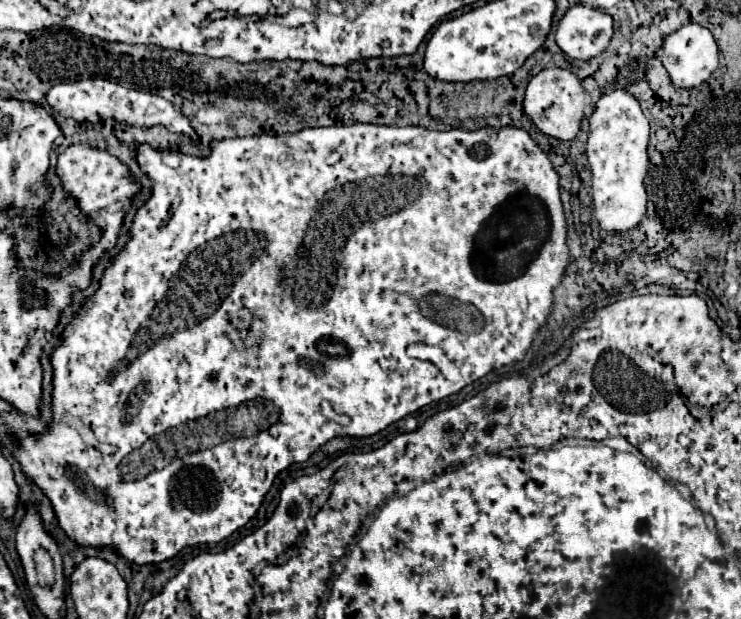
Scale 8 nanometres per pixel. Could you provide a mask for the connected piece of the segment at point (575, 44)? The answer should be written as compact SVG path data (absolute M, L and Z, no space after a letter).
M576 3L558 21L556 45L572 59L592 59L610 45L612 35L612 15Z

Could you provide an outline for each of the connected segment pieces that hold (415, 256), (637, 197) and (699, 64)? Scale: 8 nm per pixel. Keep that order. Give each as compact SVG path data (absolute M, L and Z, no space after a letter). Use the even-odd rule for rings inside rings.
M354 123L354 125L340 125L340 127L314 127L314 129L302 129L302 131L296 131L296 133L286 133L286 135L270 135L270 133L266 133L266 135L248 135L248 137L232 137L232 139L222 139L222 141L212 141L212 143L210 143L210 155L208 155L208 157L192 157L192 155L186 155L186 153L182 153L182 151L180 151L180 149L166 149L166 151L156 151L156 149L154 149L154 147L150 147L150 145L148 145L148 143L144 143L144 145L138 145L138 147L134 147L134 153L136 153L136 161L138 161L138 165L140 165L140 169L142 169L142 173L144 173L144 175L146 175L146 177L148 177L148 179L150 179L150 181L152 181L152 193L150 193L150 197L148 197L148 201L146 201L146 203L144 203L144 205L142 205L142 207L138 207L138 209L136 209L136 213L134 213L134 219L132 219L132 227L130 227L130 239L128 239L128 243L126 243L126 245L124 245L124 249L122 249L122 251L120 251L120 253L118 253L118 255L114 255L114 257L112 257L112 259L110 259L110 265L108 265L108 267L106 267L106 271L104 271L104 275L102 275L102 279L100 279L100 289L98 289L98 291L96 291L96 293L94 293L94 295L92 295L92 297L90 297L90 299L86 299L86 301L84 301L84 303L82 303L82 309L80 309L80 313L76 313L76 317L74 317L74 319L72 319L72 323L68 323L68 327L66 327L66 329L64 329L64 331L62 331L62 335L60 335L60 341L58 341L58 345L56 345L56 349L54 349L54 351L52 351L52 355L50 355L50 365L52 365L52 377L53 377L53 380L52 380L52 384L53 384L53 391L52 391L52 423L50 423L50 425L48 425L48 429L46 429L46 431L44 431L44 433L34 433L34 435L26 435L26 437L20 437L20 435L16 435L16 447L14 447L14 451L16 451L16 453L14 453L14 459L16 459L16 461L18 461L18 463L20 463L20 467L22 467L22 471L24 471L24 475L26 475L26 477L28 477L28 479L30 479L30 481L32 481L32 483L34 483L34 485L38 485L38 487L40 487L40 489L42 489L42 491L44 491L44 495L46 495L46 497L48 497L48 499L50 499L50 503L52 503L52 507L54 507L54 513L56 513L56 521L58 521L58 525L60 525L60 527L62 527L62 529L64 529L64 533L66 533L66 535L68 535L68 539L72 539L72 541L74 541L74 543L76 543L76 545L80 545L80 547L108 547L108 549L112 549L112 551L116 551L116 553L118 553L118 555L120 555L120 557L124 557L124 559L128 559L128 561L132 561L132 563L136 563L136 565L150 565L150 563L162 563L162 561L168 561L168 559L172 559L172 557L174 557L174 555L176 555L176 553L178 553L178 551L180 551L180 549L184 549L184 547L188 547L188 545L200 545L200 543L220 543L220 541L222 541L222 539L226 539L226 537L230 537L230 535L232 535L232 533L234 533L234 531L236 531L236 529L238 529L238 527L244 527L244 525L246 525L246 523L248 523L248 521L250 521L250 519L252 519L252 517L254 517L254 515L256 515L256 513L258 513L258 507L260 507L260 505L262 505L262 501L264 501L264 495L266 495L266 493L268 493L268 489L270 489L270 487L272 487L272 483L274 483L274 479L276 479L276 475L278 475L278 473L280 473L280 471L284 471L284 469L286 469L286 467L290 467L290 465L292 465L292 463L302 463L302 461L308 461L308 459L310 459L310 455L312 455L312 453L314 453L314 451L316 451L316 449L318 449L318 447L320 447L320 445L324 445L324 443L326 443L326 441L328 441L328 439L332 439L332 437L340 437L340 435L348 435L348 437L370 437L370 435L376 435L376 433L378 433L378 431L382 431L382 429L386 429L386 427L388 427L388 425L392 425L392 423L396 423L396 421L400 421L400 419L402 419L402 417L406 417L406 415L410 415L410 413L414 413L414 411L418 411L418 409L422 409L422 407L424 407L424 405L428 405L428 403L434 403L434 401L440 401L440 399L444 399L444 397L448 397L448 395L452 395L452 393L458 393L458 391L460 391L460 390L461 390L461 389L463 389L463 388L464 388L464 387L466 387L466 386L467 386L467 385L470 385L470 384L471 384L471 383L474 383L474 381L476 381L476 379L480 379L480 377L484 377L484 375L486 375L486 373L490 373L490 371L492 371L492 369L498 369L498 367L504 367L504 365L514 365L514 363L516 363L516 361L522 361L522 359L524 359L524 355L526 355L526 351L528 351L528 349L530 349L530 347L532 347L532 341L534 341L534 337L536 337L536 333L538 333L538 331L540 331L540 329L542 329L542 327L544 327L544 325L546 325L546 323L548 323L548 317L550 317L550 313L552 313L552 305L554 305L554 297L552 297L552 293L554 293L554 289L556 289L556 287L558 287L558 285L560 285L560 283L562 283L562 279L564 279L564 271L566 271L566 267L568 267L568 263L570 263L570 253L568 253L568 245L566 245L566 231L568 231L568 229L566 229L566 215L564 215L564 209L562 209L562 201L560 201L560 185L558 185L558 183L560 183L560 175L558 175L558 171L554 171L554 165L552 165L552 163L550 163L550 159L548 159L548 155L546 155L546 153L544 153L544 151L542 151L542 149L540 149L540 147L538 147L538 145L536 145L536 143L534 143L534 141L532 141L532 137L530 137L530 135L528 135L528 133L526 133L526 131L524 131L524 129L518 129L518 127L500 127L500 129L494 129L494 127L482 127L482 129L474 129L474 131L466 131L466 129L450 129L450 131L432 131L432 129L426 129L426 127L418 127L418 125L416 125L416 127L414 127L414 125L412 125L412 127L390 127L390 125L372 125L372 123ZM400 177L404 177L404 179L414 179L414 181L384 181L384 179L400 179ZM524 189L526 189L526 191L528 191L528 193L530 193L530 195L538 195L538 199L542 199L542 201L544 201L544 203L546 203L546 207L550 207L550 219L552 219L552 229L550 229L550 239L548 239L548 241L546 241L546 243L544 243L544 247L542 247L542 251L540 251L540 255L538 255L538 257L536 257L536 259L534 259L534 263L532 263L532 265L530 265L530 267L528 267L528 271L526 271L526 273L524 273L524 275L522 275L522 277L518 277L518 279L512 279L512 281L508 281L508 283L490 283L490 281L482 281L482 279L478 279L478 277L476 277L476 275L474 275L474 271L472 271L472 265L471 265L471 253L472 253L472 249L473 249L473 241L474 241L474 238L475 238L475 237L476 237L476 235L477 235L477 234L478 234L478 233L479 233L479 232L480 232L480 230L481 230L481 228L482 228L482 227L483 227L483 225L484 225L484 221L486 221L486 219L488 219L488 217L490 217L490 215L492 215L492 213L494 213L494 207L498 207L498 205L500 205L500 203L502 203L502 201L504 201L504 199L506 199L506 197L508 197L508 195L512 195L512 193L516 193L516 191L524 191ZM194 273L198 273L198 277L196 277L196 291L194 291L194 289L192 289L192 287L194 287L194 285L192 285L192 275L194 275ZM416 341L422 341L422 343L428 343L428 345L440 345L440 347L442 347L442 349L444 349L444 353L446 353L446 357L448 357L448 359L450 359L450 361L452 361L452 363L454 363L454 365L456 365L456 367L457 367L457 368L458 368L458 369L460 369L460 370L459 370L459 372L460 372L460 375L462 375L462 377L460 377L460 378L459 378L459 379L458 379L458 380L457 380L457 381L451 381L451 382L458 382L458 383L450 383L450 380L449 380L449 381L446 381L446 379L444 379L444 377L442 377L442 373L440 373L440 371L438 371L438 367L436 367L436 365L430 365L430 363L428 363L428 361L420 361L420 359L412 359L412 357L408 357L408 355L406 355L406 353L404 353L404 351L406 351L406 347L408 347L408 345L410 345L410 343L416 343ZM72 397L80 397L80 401L78 401L78 403L68 403L68 400L70 400L70 401L72 401ZM240 405L244 405L244 407L246 407L246 409L244 409L244 411L246 411L246 419L244 419L244 421L242 421L242 419L240 419L240 417L238 417L238 415L236 415L236 417L228 417L228 415L230 415L230 409L242 409L242 407L240 407ZM206 417L208 417L208 419L210 419L210 421L208 421L208 431L202 431L202 433L190 433L190 427L188 427L188 429L186 429L186 425L190 425L190 423L192 423L192 421L196 421L196 423L202 423L202 421L198 421L198 419L206 419ZM158 435L160 435L160 437L162 437L162 447L160 447L160 449L158 449L158 447L152 447L152 443L150 443L150 451L146 451L146 447L144 447L144 445L142 445L142 443L144 443L144 441L150 441L150 439L156 439L156 437L158 437ZM154 455L176 455L176 457L174 457L174 459L172 459L172 461L170 461L170 463L168 463L168 465L166 465L166 467L162 467L162 469L152 469L152 471L150 471L150 469L148 469L148 475L146 475L146 477L144 477L144 473L138 473L138 471L142 471L142 465L144 465L144 463L154 463ZM178 475L180 475L180 483L200 483L200 495L208 495L208 499L212 499L212 501L214 501L214 505L216 505L216 507L212 507L212 509L206 509L206 511L192 511L192 509L188 509L188 507L174 507L174 505L172 505L172 497L170 497L170 479L172 479L172 477L178 477ZM214 479L216 479L216 481L218 481L218 485L220 485L220 495L218 495L218 503L216 503L216 499L214 499Z
M624 89L604 94L596 103L590 117L588 137L588 161L592 169L594 191L594 217L602 231L614 235L626 235L646 215L646 173L650 161L646 155L650 139L650 124L640 104Z
M688 23L680 27L676 33L666 37L664 49L662 49L662 63L668 69L672 83L682 89L700 87L719 66L718 47L712 37L712 33L696 23Z

